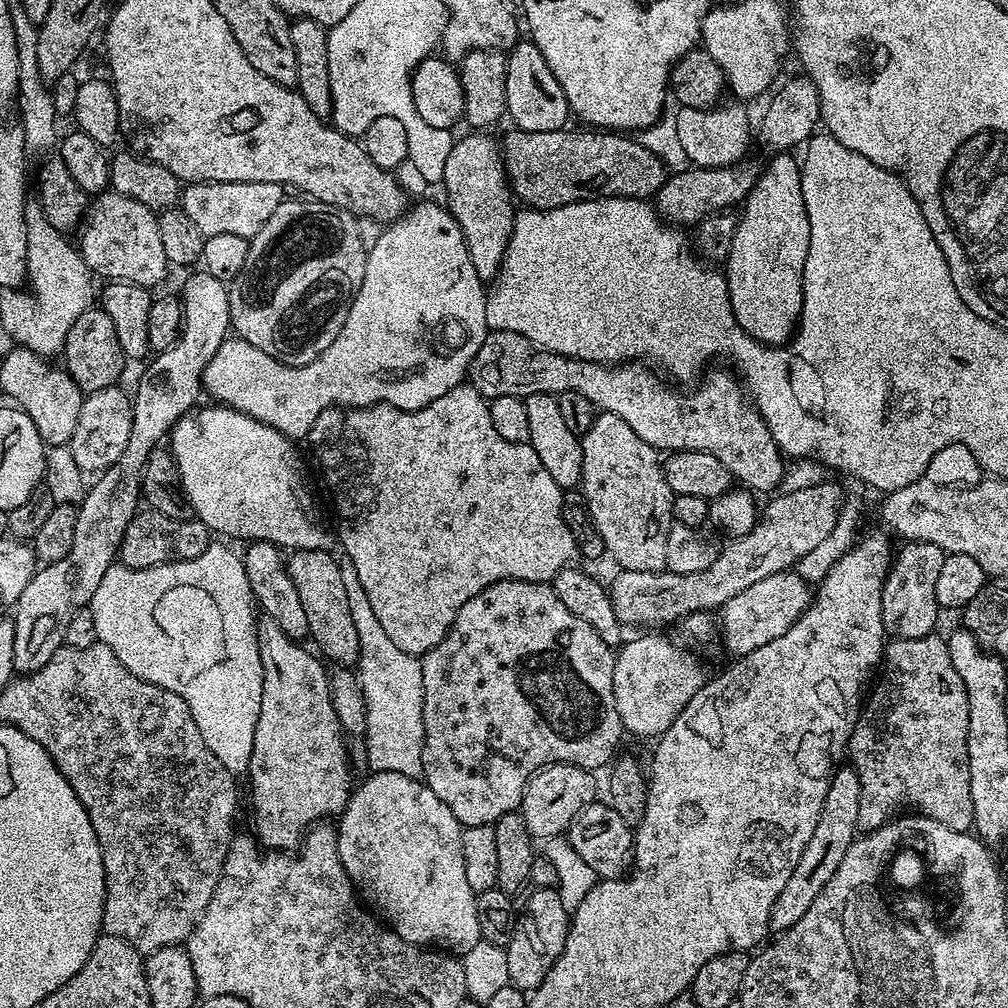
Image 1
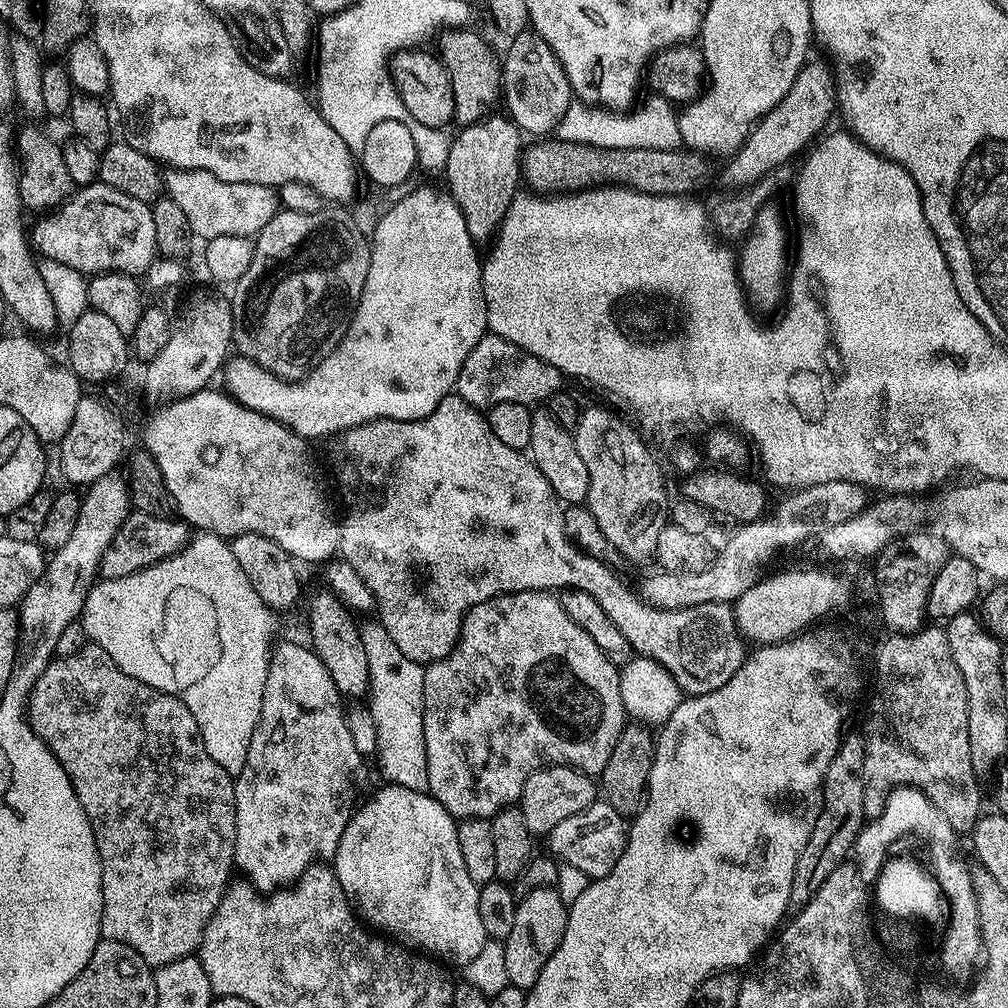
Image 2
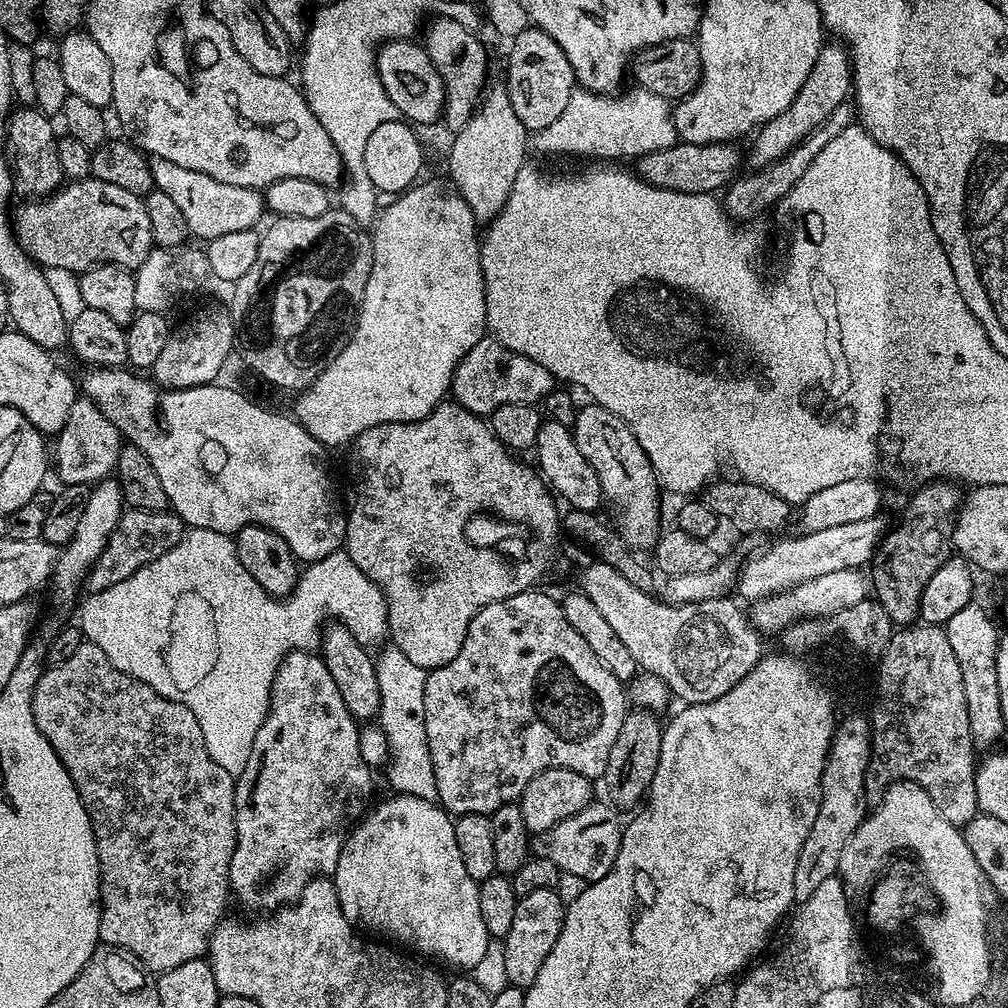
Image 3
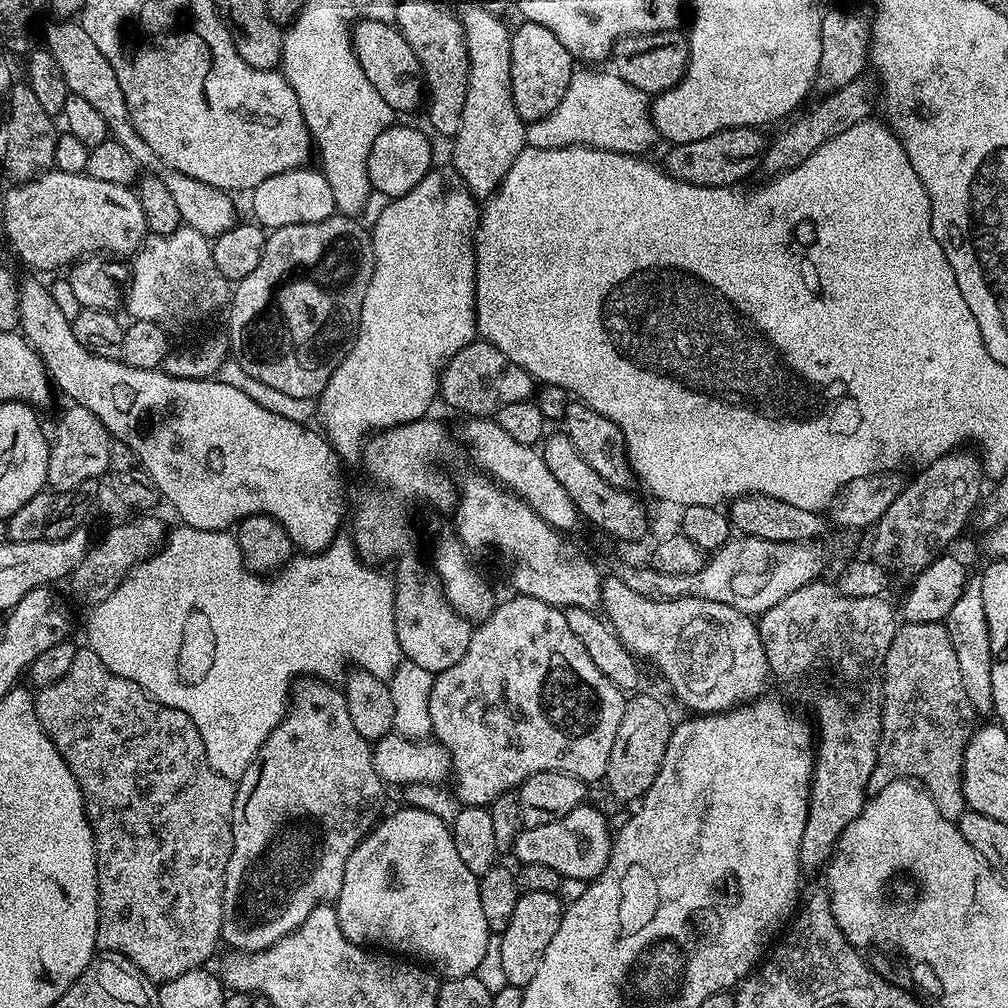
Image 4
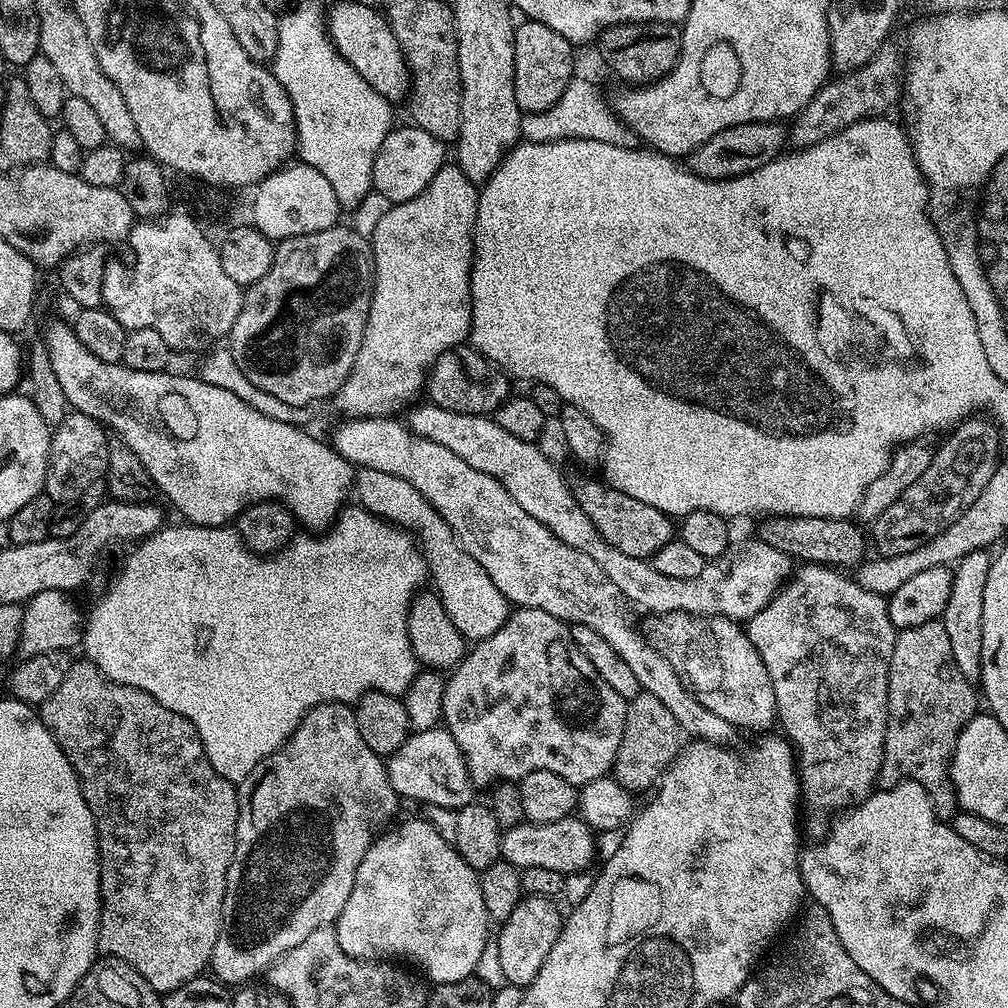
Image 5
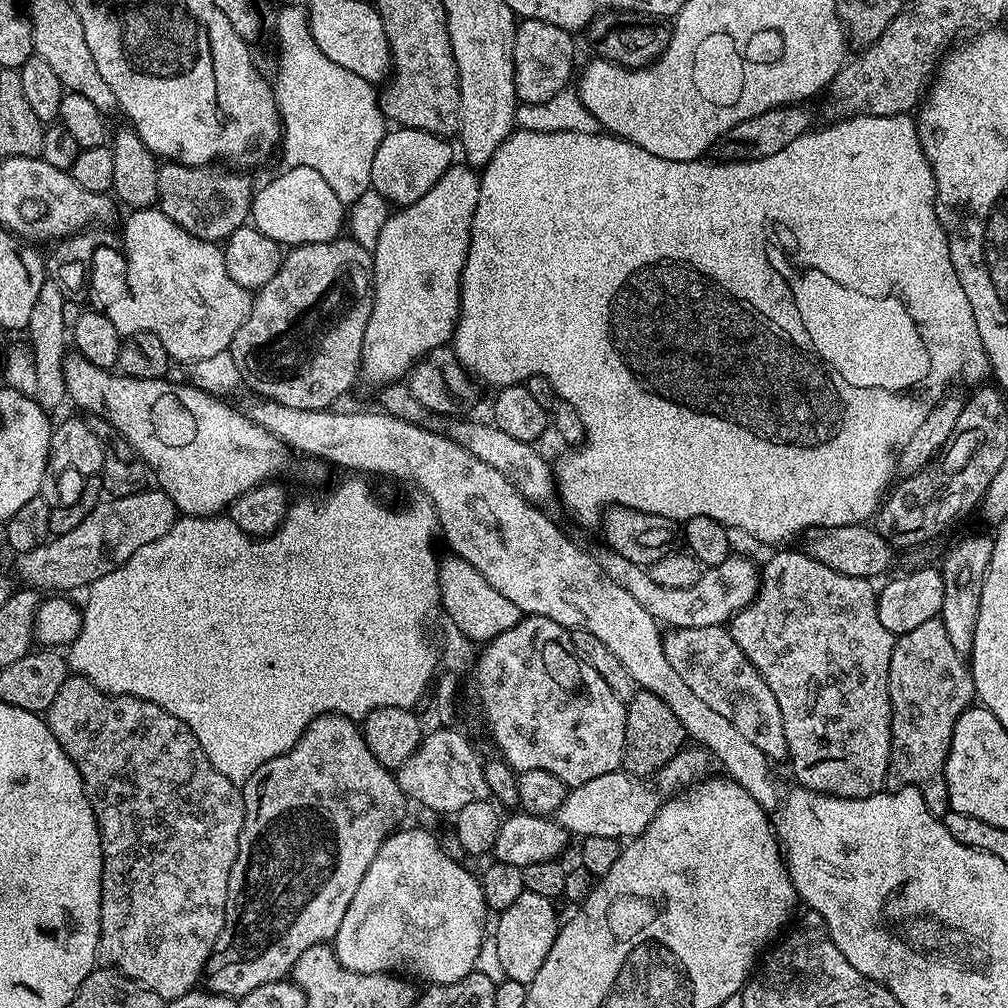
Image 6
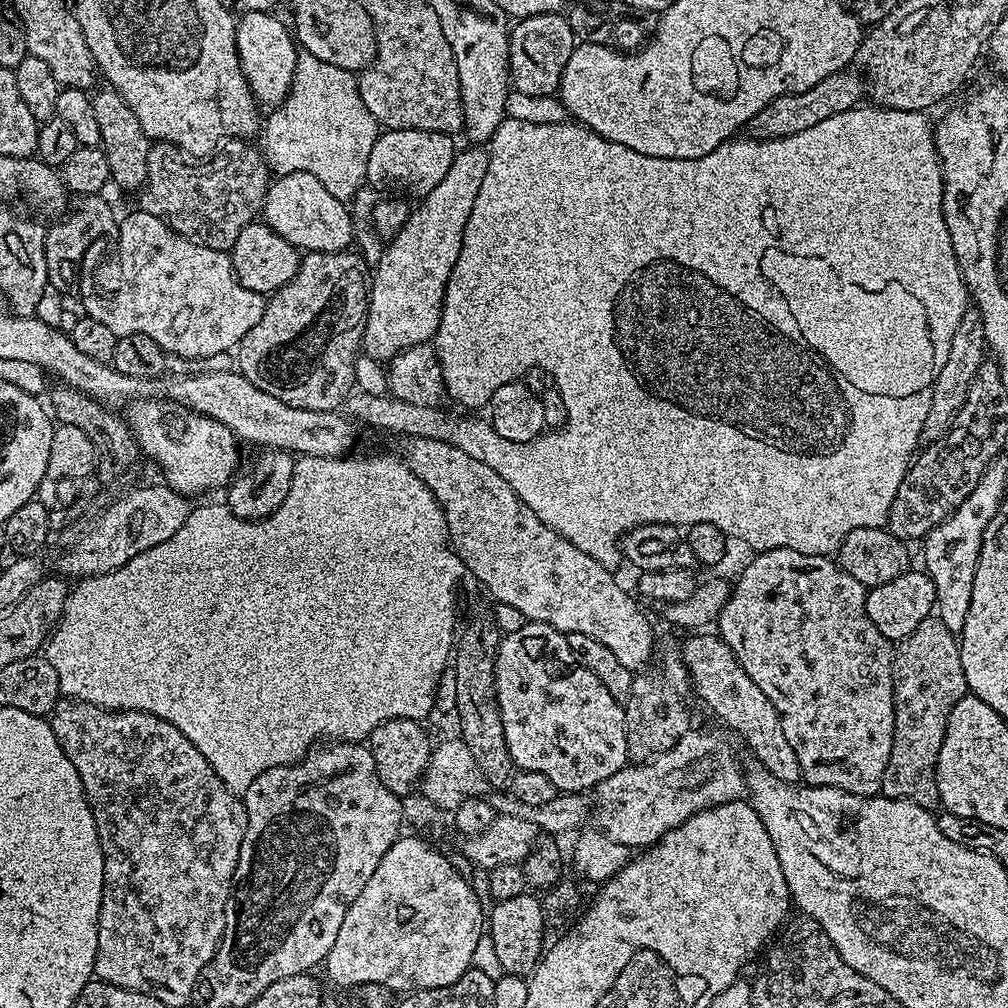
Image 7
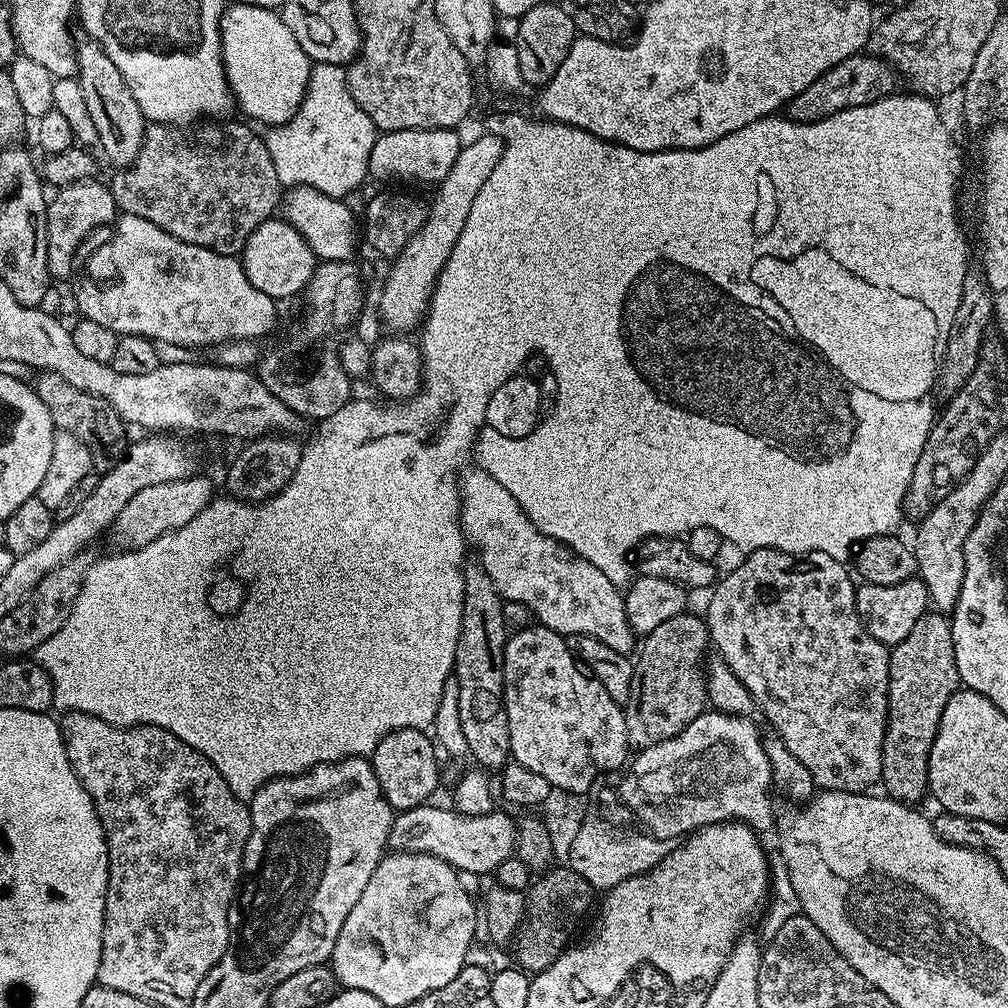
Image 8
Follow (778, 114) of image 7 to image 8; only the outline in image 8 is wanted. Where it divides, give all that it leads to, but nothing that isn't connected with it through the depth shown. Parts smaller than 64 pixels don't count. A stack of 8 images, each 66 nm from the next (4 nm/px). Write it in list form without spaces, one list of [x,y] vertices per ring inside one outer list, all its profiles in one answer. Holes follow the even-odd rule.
[[[861,54],[846,58],[846,62],[838,62],[838,66],[830,66],[826,74],[822,74],[802,94],[788,101],[786,105],[787,119],[798,122],[818,122],[822,118],[830,118],[830,114],[838,114],[842,110],[850,110],[854,106],[866,106],[870,102],[880,100],[883,96],[893,95],[897,91],[898,76],[891,64],[881,60],[879,56]]]

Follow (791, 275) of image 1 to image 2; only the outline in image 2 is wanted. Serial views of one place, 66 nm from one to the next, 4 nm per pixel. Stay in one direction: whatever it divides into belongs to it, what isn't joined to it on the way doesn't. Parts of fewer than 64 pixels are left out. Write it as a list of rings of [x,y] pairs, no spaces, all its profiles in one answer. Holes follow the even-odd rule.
[[[771,206],[761,207],[751,231],[744,236],[738,252],[738,279],[747,303],[757,313],[772,312],[786,300],[786,285],[790,276],[790,252],[788,256],[788,232],[784,229],[784,216]]]

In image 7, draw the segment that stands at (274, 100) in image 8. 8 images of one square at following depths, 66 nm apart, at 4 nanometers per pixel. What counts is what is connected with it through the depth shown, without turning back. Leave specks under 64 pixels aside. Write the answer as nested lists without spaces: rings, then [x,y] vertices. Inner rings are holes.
[[[244,12],[241,17],[236,26],[236,53],[244,76],[261,105],[279,106],[284,103],[292,88],[297,41],[289,25],[285,21],[284,25],[272,12]]]

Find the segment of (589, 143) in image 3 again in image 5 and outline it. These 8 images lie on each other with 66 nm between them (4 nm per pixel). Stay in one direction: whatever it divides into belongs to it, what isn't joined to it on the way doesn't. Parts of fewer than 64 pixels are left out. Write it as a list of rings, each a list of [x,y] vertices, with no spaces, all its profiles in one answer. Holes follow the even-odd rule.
[[[574,76],[563,91],[562,97],[549,110],[527,112],[520,117],[520,135],[529,144],[562,140],[607,142],[623,148],[639,145],[635,134],[625,126],[611,105],[606,104],[599,90],[588,80]]]

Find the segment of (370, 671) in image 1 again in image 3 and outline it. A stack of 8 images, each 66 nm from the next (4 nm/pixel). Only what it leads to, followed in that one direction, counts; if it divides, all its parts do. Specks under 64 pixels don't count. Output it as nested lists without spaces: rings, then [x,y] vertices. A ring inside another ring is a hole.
[[[387,646],[375,657],[378,674],[378,694],[380,695],[380,715],[378,726],[384,731],[388,743],[388,763],[386,773],[397,793],[417,796],[423,800],[435,801],[438,786],[434,782],[434,766],[430,758],[430,746],[426,738],[426,718],[424,717],[424,695],[428,672],[422,666],[414,666],[402,650]]]

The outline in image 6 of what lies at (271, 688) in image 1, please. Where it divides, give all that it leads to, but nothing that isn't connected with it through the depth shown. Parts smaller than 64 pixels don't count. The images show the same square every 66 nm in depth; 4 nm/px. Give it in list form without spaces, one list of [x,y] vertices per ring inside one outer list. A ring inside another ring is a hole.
[[[326,712],[323,716],[314,718],[314,722],[310,722],[308,729],[302,733],[290,751],[278,758],[270,758],[270,762],[258,766],[258,770],[250,774],[250,778],[242,785],[242,791],[244,825],[238,842],[238,858],[230,870],[230,882],[226,894],[226,918],[222,926],[222,934],[210,954],[202,977],[207,991],[233,998],[250,994],[250,990],[258,990],[258,986],[266,986],[266,982],[285,979],[298,962],[298,958],[306,954],[306,950],[310,950],[310,946],[335,941],[338,926],[342,926],[342,918],[346,915],[346,906],[350,906],[350,898],[354,898],[354,894],[358,891],[358,882],[362,882],[362,874],[370,870],[370,862],[374,862],[374,854],[378,854],[384,839],[405,823],[404,811],[410,808],[410,801],[398,786],[395,775],[384,768],[382,762],[374,758],[374,754],[370,754],[370,746],[366,746],[363,731],[358,727],[357,721],[340,716],[337,712]]]

